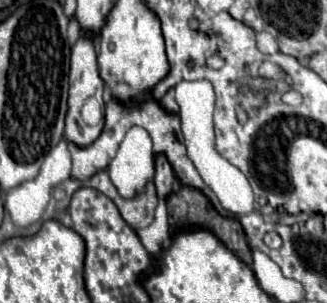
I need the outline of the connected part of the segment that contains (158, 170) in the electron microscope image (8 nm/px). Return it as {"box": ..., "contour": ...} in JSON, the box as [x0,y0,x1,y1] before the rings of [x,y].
{"box":[155,153,175,197],"contour":[[[163,153],[155,155],[155,185],[159,197],[167,197],[175,185],[175,173]]]}

